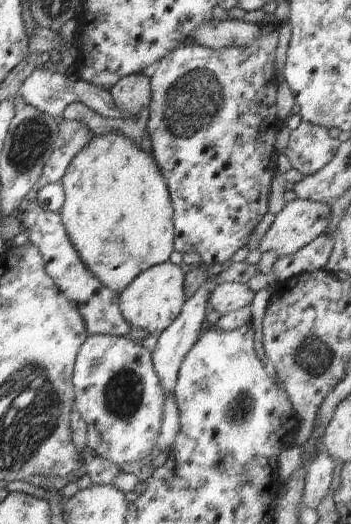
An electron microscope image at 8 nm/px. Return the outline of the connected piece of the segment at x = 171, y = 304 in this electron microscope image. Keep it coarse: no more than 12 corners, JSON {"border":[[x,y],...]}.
{"border":[[165,262],[122,291],[131,326],[158,335],[180,314],[184,265]]}

